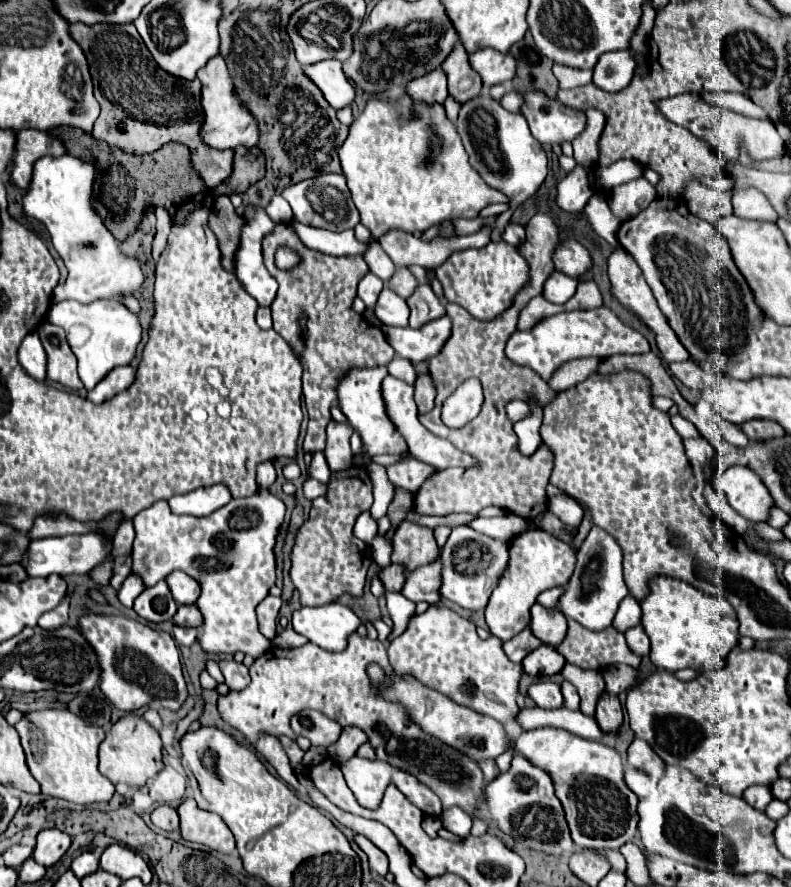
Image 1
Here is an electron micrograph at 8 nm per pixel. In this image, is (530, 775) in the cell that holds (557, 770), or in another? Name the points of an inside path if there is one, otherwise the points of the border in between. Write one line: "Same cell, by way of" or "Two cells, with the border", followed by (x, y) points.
Two cells, with the border (516, 752), (523, 754), (530, 762), (534, 763), (534, 766), (544, 770), (552, 779), (556, 796), (564, 807), (566, 820), (575, 846)

